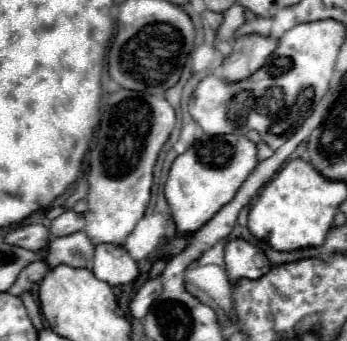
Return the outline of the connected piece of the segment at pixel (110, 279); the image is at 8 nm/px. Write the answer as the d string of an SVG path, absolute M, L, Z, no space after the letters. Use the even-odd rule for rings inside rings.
M102 243L96 247L92 271L98 279L106 281L112 287L132 283L138 275L136 261L130 257L130 253L124 247L112 243Z

